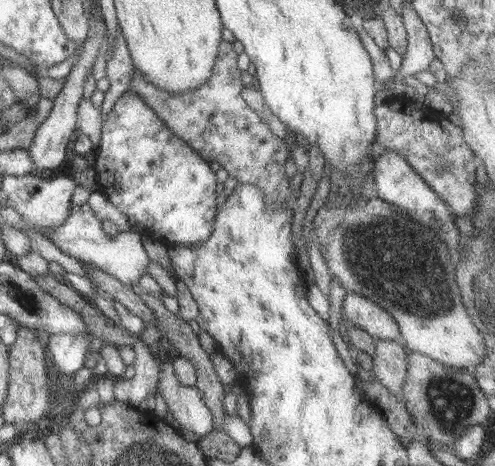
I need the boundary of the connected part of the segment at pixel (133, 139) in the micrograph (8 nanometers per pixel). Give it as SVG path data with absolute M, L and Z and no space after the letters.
M126 92L114 103L101 126L101 141L94 149L96 182L108 200L128 217L131 230L151 236L168 246L191 246L206 242L214 233L216 173L187 142L176 136L169 126L138 94Z

